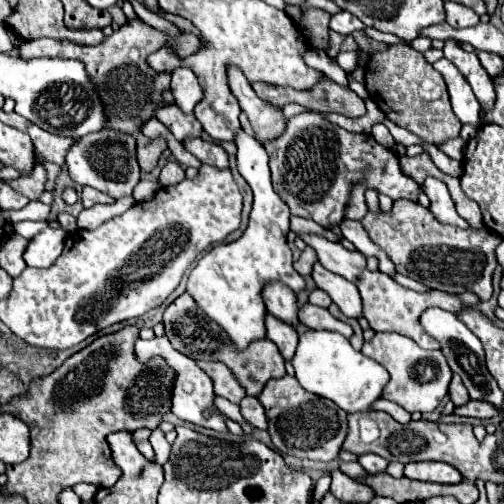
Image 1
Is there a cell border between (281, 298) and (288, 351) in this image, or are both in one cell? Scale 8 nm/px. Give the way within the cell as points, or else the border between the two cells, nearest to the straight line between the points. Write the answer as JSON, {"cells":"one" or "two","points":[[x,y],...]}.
{"cells":"two","points":[[267,313],[289,324],[299,334]]}

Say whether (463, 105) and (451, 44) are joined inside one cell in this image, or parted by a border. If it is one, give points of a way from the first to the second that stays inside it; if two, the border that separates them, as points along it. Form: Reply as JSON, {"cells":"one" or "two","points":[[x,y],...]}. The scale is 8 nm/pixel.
{"cells":"two","points":[[445,57],[458,68],[460,74],[464,76],[466,82],[470,85],[474,96],[480,102],[482,114]]}

